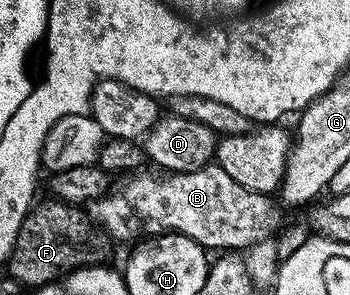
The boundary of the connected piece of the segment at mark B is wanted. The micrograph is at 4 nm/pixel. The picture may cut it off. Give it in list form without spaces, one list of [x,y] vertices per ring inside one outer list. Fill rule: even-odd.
[[[217,163],[191,173],[163,172],[158,175],[162,177],[146,172],[127,176],[119,189],[117,186],[89,206],[90,220],[115,242],[134,243],[143,235],[179,233],[195,240],[207,251],[245,251],[257,241],[275,236],[271,198],[265,193],[246,190]]]

